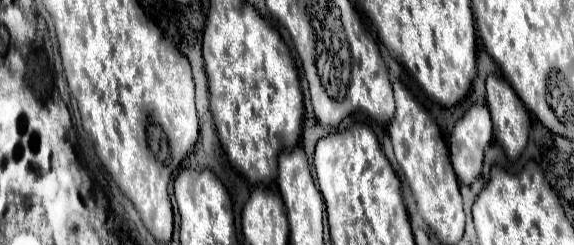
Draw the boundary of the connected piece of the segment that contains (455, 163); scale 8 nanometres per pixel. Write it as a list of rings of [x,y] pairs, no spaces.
[[[472,105],[464,117],[454,125],[454,131],[450,135],[450,161],[452,167],[456,171],[456,177],[466,183],[472,185],[474,181],[478,181],[480,173],[482,173],[482,161],[484,161],[484,151],[492,141],[492,129],[490,129],[490,113],[486,113],[486,105]]]

